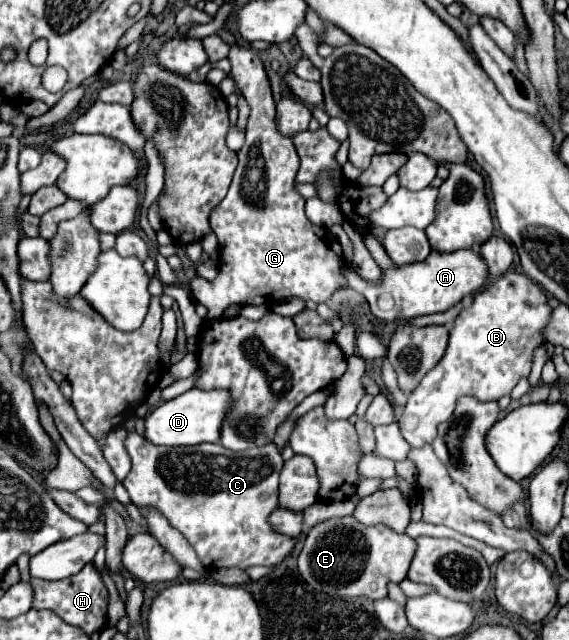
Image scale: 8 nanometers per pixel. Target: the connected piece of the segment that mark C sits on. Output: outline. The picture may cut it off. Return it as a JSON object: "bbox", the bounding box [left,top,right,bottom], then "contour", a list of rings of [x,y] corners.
{"bbox":[123,433,297,569],"contour":[[[129,433],[125,441],[131,455],[131,473],[123,479],[131,501],[137,507],[157,507],[169,523],[183,533],[183,537],[197,551],[201,565],[207,569],[239,567],[249,569],[255,565],[279,565],[297,545],[297,537],[285,537],[269,525],[269,513],[277,509],[279,501],[279,473],[283,469],[283,457],[275,443],[253,447],[245,451],[229,451],[219,443],[201,443],[193,447],[165,447],[149,445],[139,433]]]}

